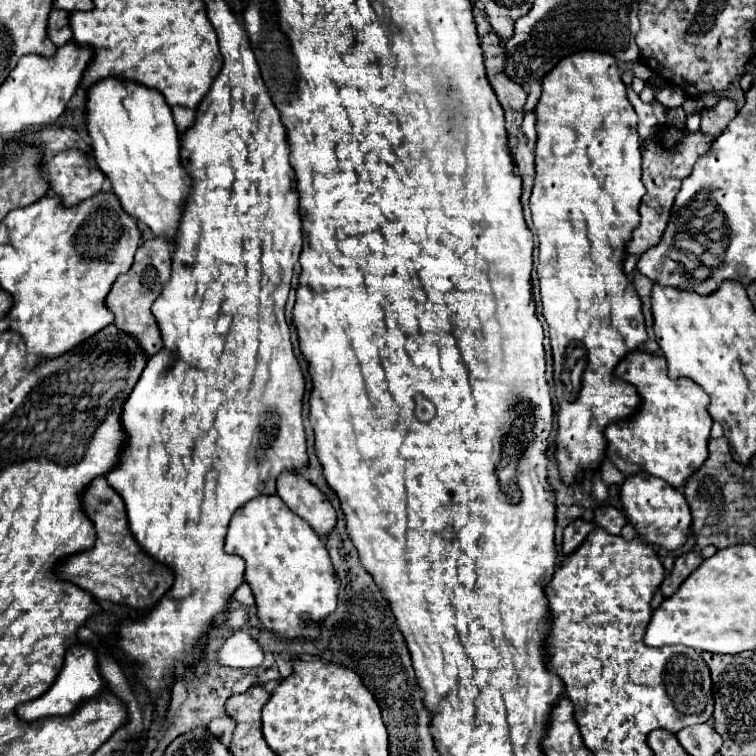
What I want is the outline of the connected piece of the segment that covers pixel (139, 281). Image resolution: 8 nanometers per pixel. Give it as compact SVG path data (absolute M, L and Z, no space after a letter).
M152 238L152 240L144 240L140 244L140 248L136 250L136 258L132 268L118 276L108 298L106 304L108 308L114 312L116 320L114 324L120 330L126 330L128 334L134 334L134 338L138 338L138 342L142 342L142 346L146 346L146 352L152 356L158 350L162 350L162 334L160 328L156 324L156 318L150 312L152 302L158 298L162 286L168 282L170 278L170 242L166 238Z

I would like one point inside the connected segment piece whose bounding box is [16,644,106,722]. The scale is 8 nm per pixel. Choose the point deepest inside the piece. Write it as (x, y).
(80, 678)

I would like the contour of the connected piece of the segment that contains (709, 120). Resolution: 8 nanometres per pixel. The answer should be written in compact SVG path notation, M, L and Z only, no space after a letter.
M722 98L714 108L702 112L702 132L718 136L734 116L736 116L736 104L732 100Z

